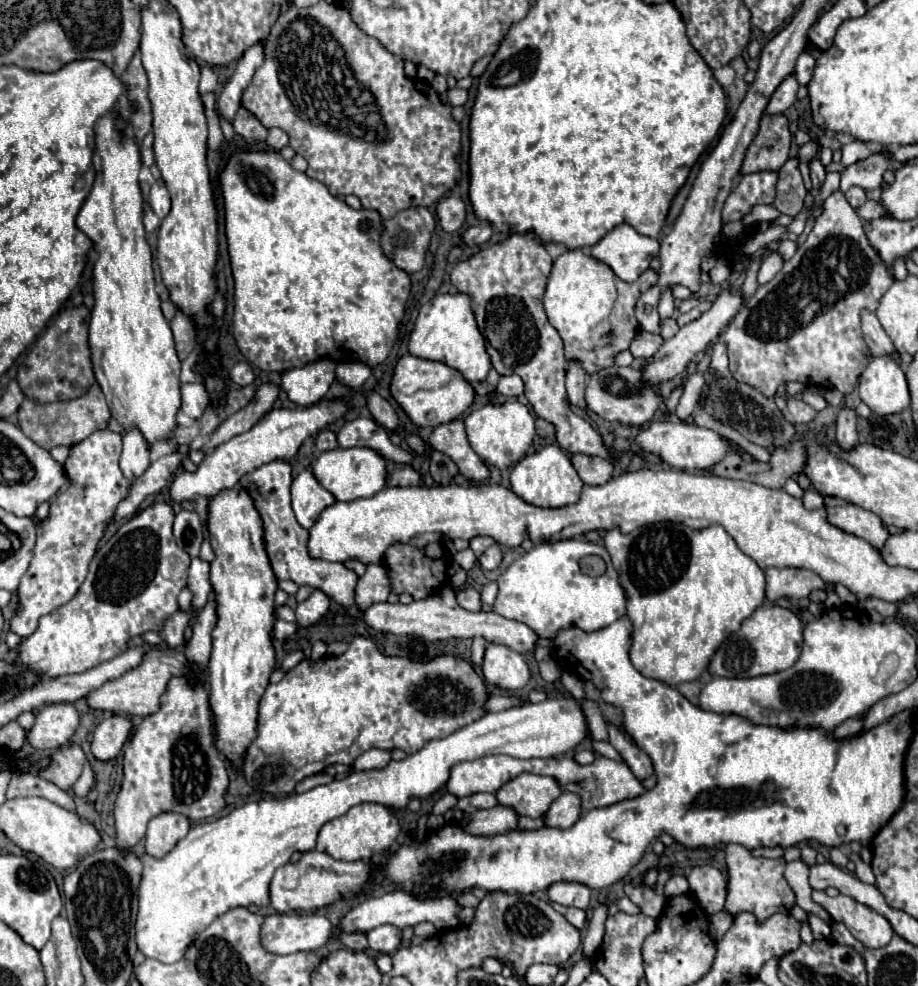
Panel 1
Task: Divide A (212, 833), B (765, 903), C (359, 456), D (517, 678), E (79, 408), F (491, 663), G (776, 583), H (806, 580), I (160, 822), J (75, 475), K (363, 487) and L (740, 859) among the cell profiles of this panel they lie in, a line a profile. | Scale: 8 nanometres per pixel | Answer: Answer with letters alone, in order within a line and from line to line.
A
B L
C K
D F
E
G H
I
J

